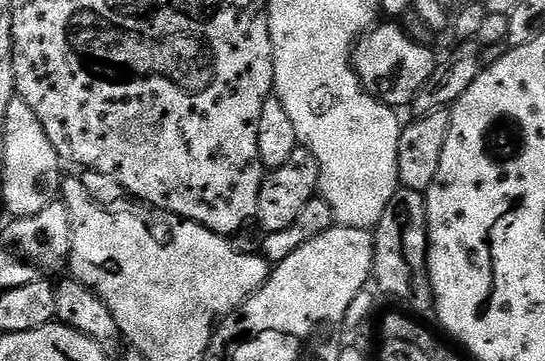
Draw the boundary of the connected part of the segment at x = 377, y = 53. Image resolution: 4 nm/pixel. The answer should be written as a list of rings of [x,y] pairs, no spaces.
[[[382,21],[365,37],[354,44],[352,62],[354,72],[362,87],[373,99],[387,103],[392,108],[409,108],[424,85],[434,76],[436,58],[430,47],[420,45],[408,37],[397,22]]]

